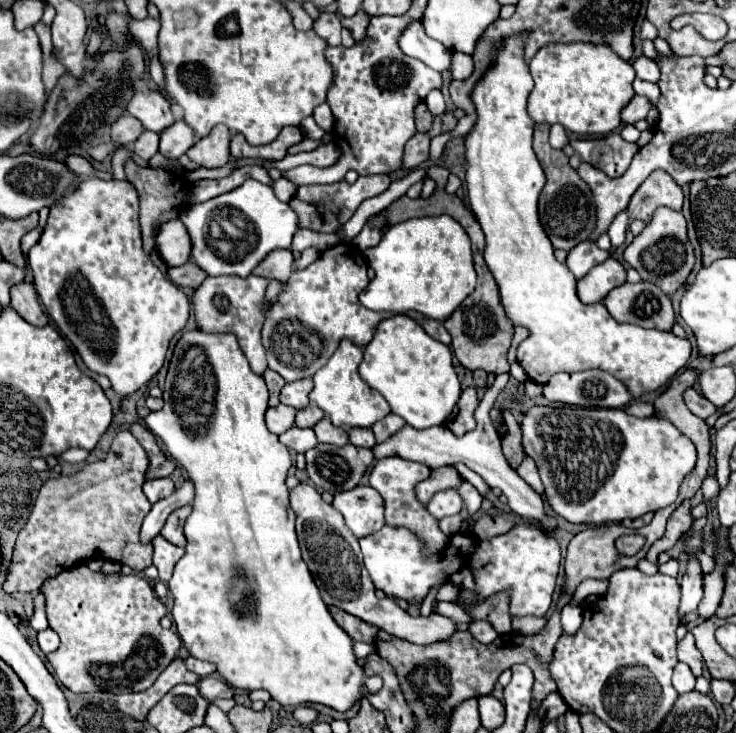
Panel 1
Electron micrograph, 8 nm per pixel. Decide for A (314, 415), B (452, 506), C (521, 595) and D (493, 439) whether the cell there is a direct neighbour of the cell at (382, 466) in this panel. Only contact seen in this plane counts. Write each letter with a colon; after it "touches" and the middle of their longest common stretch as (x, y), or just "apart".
A: apart
B: touches (431, 514)
C: touches (418, 539)
D: touches (405, 459)

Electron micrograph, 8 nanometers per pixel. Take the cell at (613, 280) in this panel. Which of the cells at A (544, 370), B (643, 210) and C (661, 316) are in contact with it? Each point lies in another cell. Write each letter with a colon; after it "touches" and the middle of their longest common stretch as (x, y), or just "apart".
A: touches (581, 300)
B: apart
C: touches (613, 289)

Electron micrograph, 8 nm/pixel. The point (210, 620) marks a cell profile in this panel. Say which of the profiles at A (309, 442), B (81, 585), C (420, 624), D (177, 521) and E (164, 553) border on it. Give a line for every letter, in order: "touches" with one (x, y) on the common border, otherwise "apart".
A: touches (282, 443)
B: touches (179, 637)
C: touches (301, 554)
D: touches (183, 526)
E: touches (175, 564)

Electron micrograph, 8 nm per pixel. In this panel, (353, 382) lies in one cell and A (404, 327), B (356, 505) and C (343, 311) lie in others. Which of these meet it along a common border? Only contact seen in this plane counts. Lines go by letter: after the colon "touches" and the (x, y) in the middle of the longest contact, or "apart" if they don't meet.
A: touches (369, 385)
B: apart
C: touches (335, 350)

